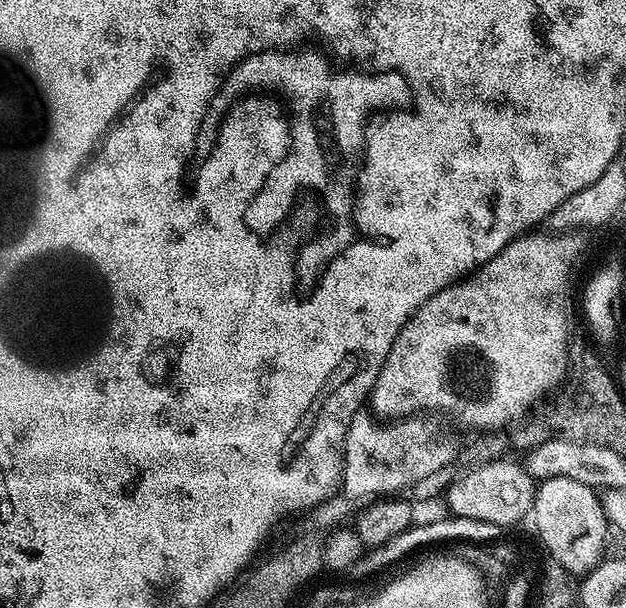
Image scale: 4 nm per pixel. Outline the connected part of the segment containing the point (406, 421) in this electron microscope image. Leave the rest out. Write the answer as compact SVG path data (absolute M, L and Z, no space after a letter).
M368 409L358 410L349 425L341 457L339 486L343 494L350 500L393 496L408 491L423 476L454 461L458 439L453 439L452 432L440 420L437 416L397 416L386 420Z

